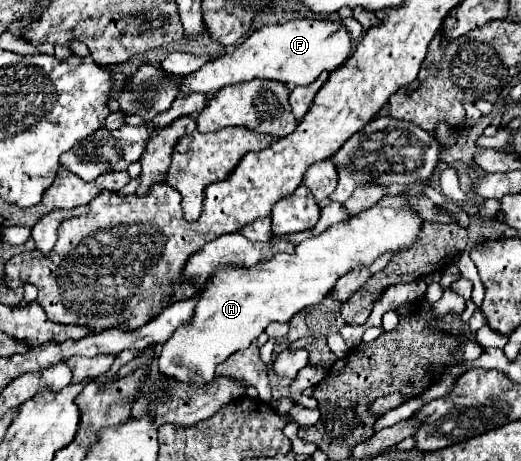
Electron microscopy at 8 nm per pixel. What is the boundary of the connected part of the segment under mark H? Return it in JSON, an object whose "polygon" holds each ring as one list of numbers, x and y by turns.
{"polygon":[[422,183,422,185,414,185,406,191,402,191,398,195,384,195,370,209,364,209,358,215,352,215,350,219,332,225,324,233,298,243,294,253,276,253,270,261,256,267,256,271,244,271,238,267,222,267,204,287,190,327,182,327,182,331,176,331,176,335,172,335,172,339,168,339,168,343,162,345,162,353,158,357,160,373,166,377,188,381,188,383,200,383,200,385,210,383,214,379,216,365,226,361,232,353,246,349,268,327,268,323,290,321,292,315,296,315,304,307,318,305,332,291,336,281,342,275,346,275,348,271,372,265,386,251,396,255,396,253,406,251,412,245,416,245,420,241,424,219,410,207,410,199,422,197,424,189,428,189,428,187,432,187,432,185]]}

